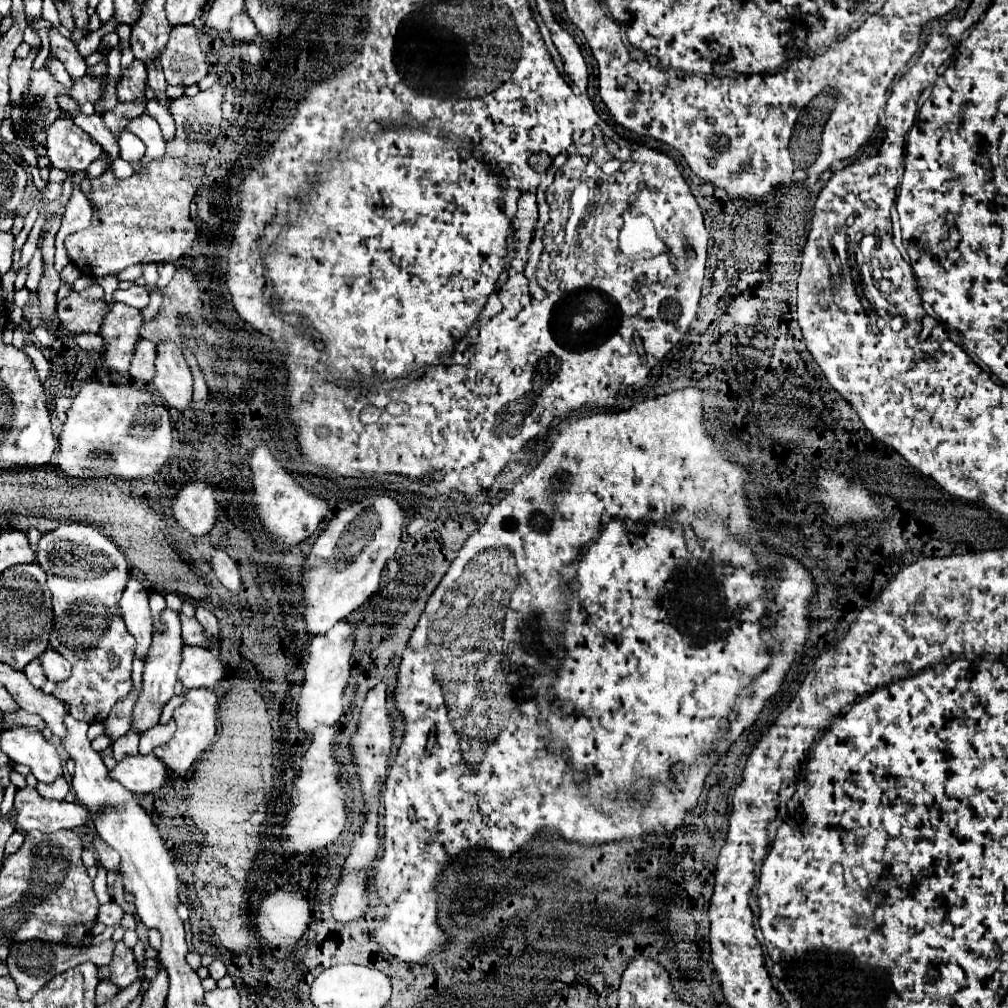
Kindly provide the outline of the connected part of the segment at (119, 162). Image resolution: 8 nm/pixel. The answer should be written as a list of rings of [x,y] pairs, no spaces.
[[[116,157],[114,163],[112,163],[112,173],[114,173],[116,179],[128,179],[130,175],[134,175],[134,169],[132,169],[130,163],[126,163],[124,159]]]

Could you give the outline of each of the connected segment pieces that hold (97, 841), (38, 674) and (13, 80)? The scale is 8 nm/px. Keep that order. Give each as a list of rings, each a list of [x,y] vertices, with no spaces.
[[[94,837],[94,849],[98,853],[100,863],[108,869],[108,871],[120,871],[120,855],[116,855],[116,851],[112,847],[108,847],[100,837]]]
[[[34,659],[32,663],[28,663],[28,665],[26,665],[26,669],[24,669],[24,673],[26,673],[28,681],[30,681],[36,689],[40,689],[40,687],[46,683],[46,675],[44,675],[44,671],[42,671],[42,667],[40,667],[40,661],[38,661],[38,659]]]
[[[32,49],[32,53],[26,59],[14,59],[10,65],[10,101],[14,105],[20,105],[20,99],[24,97],[24,91],[28,89],[28,77],[32,71],[32,61],[38,51]]]

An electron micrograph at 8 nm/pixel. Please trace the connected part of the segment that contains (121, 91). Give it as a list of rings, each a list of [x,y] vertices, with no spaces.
[[[134,61],[128,71],[122,73],[122,81],[116,89],[118,101],[122,103],[144,103],[146,101],[146,87],[148,87],[148,73],[142,61]]]

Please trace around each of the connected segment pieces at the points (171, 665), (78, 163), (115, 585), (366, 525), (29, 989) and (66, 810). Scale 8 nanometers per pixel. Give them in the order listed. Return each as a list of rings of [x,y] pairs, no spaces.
[[[166,607],[160,613],[160,623],[162,623],[162,631],[154,629],[154,641],[152,641],[152,647],[150,647],[150,653],[148,653],[148,659],[144,665],[144,675],[142,675],[144,689],[136,701],[134,715],[132,715],[132,723],[140,733],[144,733],[146,729],[150,729],[158,723],[164,703],[174,695],[174,683],[178,679],[178,667],[180,667],[180,651],[184,649],[180,611]]]
[[[68,117],[56,119],[46,129],[44,149],[52,167],[64,171],[84,171],[102,153],[102,147]]]
[[[66,523],[66,525],[60,525],[58,529],[54,529],[54,531],[46,533],[46,535],[42,535],[42,539],[40,539],[40,543],[38,543],[38,565],[40,565],[40,567],[46,571],[46,575],[48,575],[46,585],[48,585],[48,589],[52,591],[52,603],[54,603],[54,627],[52,627],[52,631],[50,631],[50,645],[52,645],[58,653],[62,653],[62,655],[72,663],[72,675],[56,685],[54,695],[70,705],[70,709],[72,709],[70,715],[72,715],[74,719],[86,721],[86,723],[100,723],[100,721],[106,721],[106,717],[108,717],[112,705],[114,705],[116,701],[124,699],[124,697],[130,693],[130,689],[132,689],[134,639],[132,639],[132,635],[128,633],[128,629],[124,627],[124,619],[122,619],[122,615],[120,615],[120,595],[124,593],[124,587],[126,587],[128,579],[130,579],[128,561],[126,561],[126,557],[120,553],[120,549],[116,547],[116,543],[110,541],[110,539],[108,539],[106,535],[102,535],[100,531],[96,531],[96,529],[92,529],[90,525],[84,525],[84,523]]]
[[[372,495],[344,507],[318,535],[308,561],[302,587],[306,589],[306,629],[324,635],[340,619],[346,619],[380,587],[382,569],[400,547],[406,511],[390,495]]]
[[[108,939],[100,945],[92,945],[92,947],[68,947],[64,943],[44,943],[44,941],[26,941],[26,943],[18,943],[18,945],[12,945],[10,949],[10,955],[8,955],[8,969],[10,969],[10,975],[12,979],[16,981],[18,989],[20,989],[20,997],[22,999],[30,999],[40,987],[40,979],[50,979],[70,967],[76,967],[80,963],[86,963],[86,961],[92,961],[94,965],[102,967],[102,965],[108,965],[110,959],[112,959],[112,951],[114,951],[114,941]]]
[[[32,787],[18,789],[14,807],[16,815],[12,817],[12,825],[16,827],[16,831],[24,833],[34,829],[44,833],[76,829],[88,821],[88,811],[80,803],[44,799]]]

